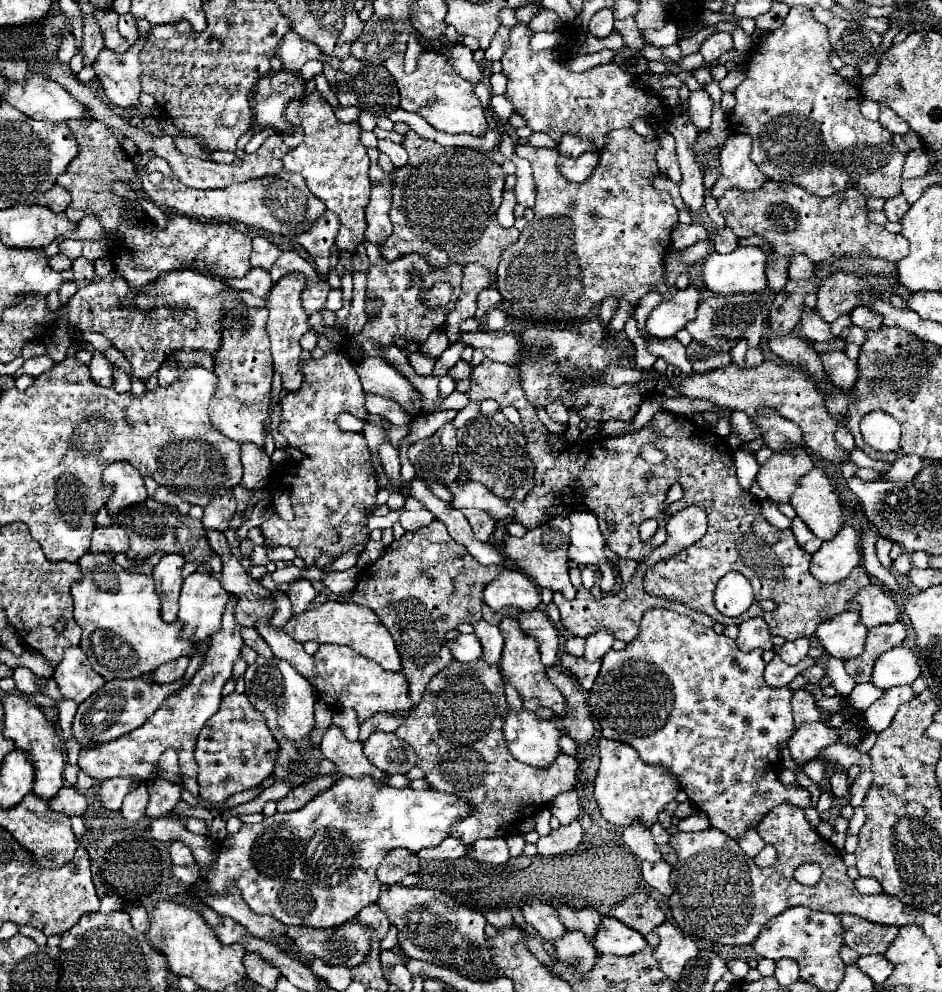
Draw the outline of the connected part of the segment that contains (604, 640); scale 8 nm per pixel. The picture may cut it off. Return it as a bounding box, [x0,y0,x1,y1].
[583,631,613,661]

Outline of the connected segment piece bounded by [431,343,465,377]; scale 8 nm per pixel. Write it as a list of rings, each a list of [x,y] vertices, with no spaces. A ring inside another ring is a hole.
[[[451,343],[449,347],[447,347],[447,351],[443,353],[443,357],[439,359],[439,361],[435,361],[435,369],[433,369],[433,377],[441,377],[441,375],[445,375],[453,365],[455,365],[455,361],[461,357],[459,353],[461,353],[461,349],[463,349],[465,345],[463,343]]]

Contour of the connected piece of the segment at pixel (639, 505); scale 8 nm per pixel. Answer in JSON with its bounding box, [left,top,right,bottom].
[467,359,871,641]

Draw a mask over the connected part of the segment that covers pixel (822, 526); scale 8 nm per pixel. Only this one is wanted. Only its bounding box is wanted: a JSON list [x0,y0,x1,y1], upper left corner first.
[791,467,847,541]

